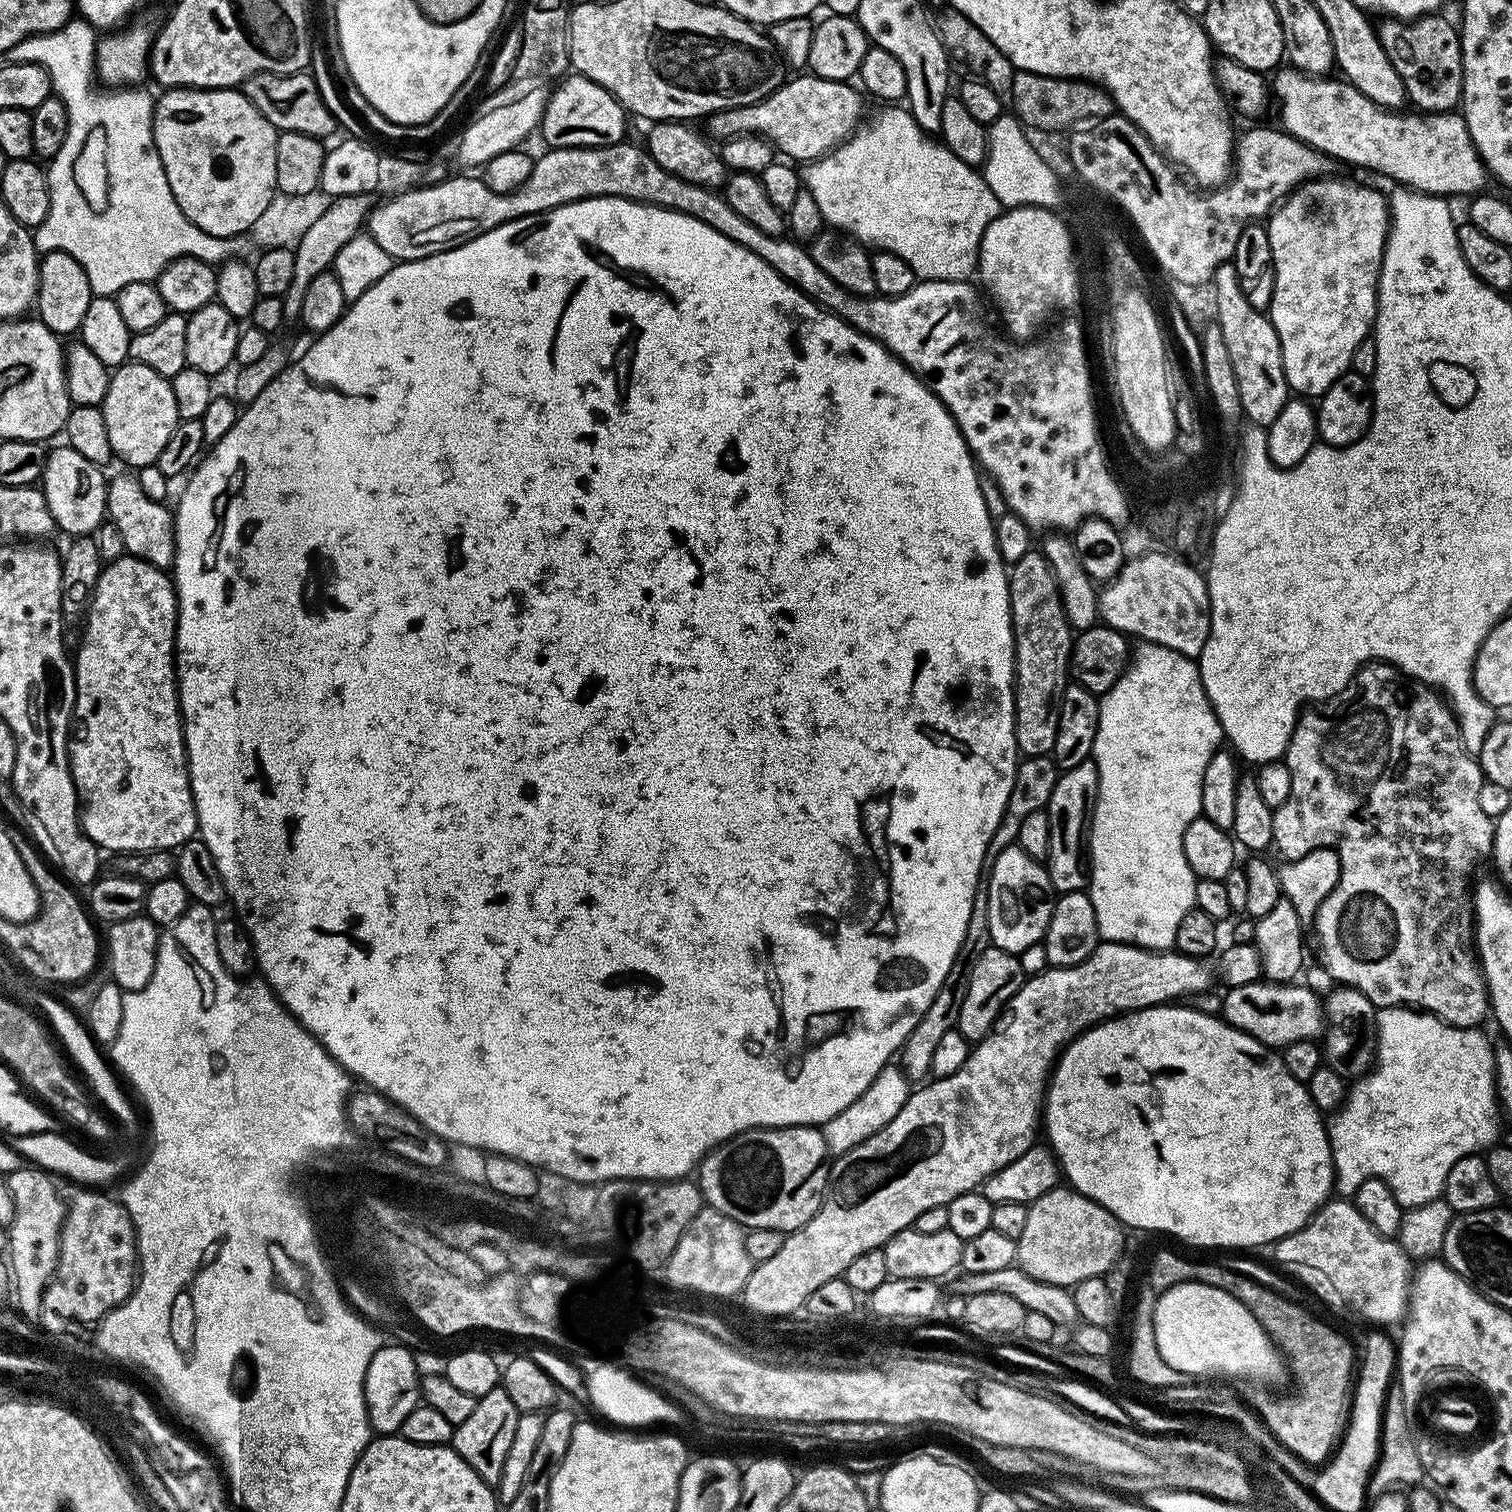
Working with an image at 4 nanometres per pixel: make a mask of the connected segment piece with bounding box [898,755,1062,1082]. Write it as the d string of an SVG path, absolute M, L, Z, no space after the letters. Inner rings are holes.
M1051 755L1024 756L1016 765L1014 786L1010 790L1010 798L1006 802L1006 810L998 822L998 830L994 830L994 838L990 838L990 846L986 846L986 854L982 858L982 870L978 878L978 886L974 890L974 906L970 914L968 929L964 935L962 946L950 966L950 974L946 974L946 982L938 990L934 1002L930 1002L930 1010L922 1014L918 1026L906 1038L898 1053L898 1067L909 1081L920 1082L931 1073L934 1062L934 1050L946 1034L958 1022L958 1010L962 1010L962 998L966 998L966 990L970 986L970 974L974 974L974 966L978 958L982 958L982 950L986 950L992 943L990 938L990 914L988 913L988 891L990 890L990 874L994 870L994 862L998 862L998 854L1002 850L1013 847L1018 838L1018 829L1022 821L1030 814L1043 812L1047 809L1050 794L1054 794L1054 786L1058 782L1061 769L1057 766ZM921 1079L921 1080L920 1080ZM920 1080L920 1081L916 1081Z

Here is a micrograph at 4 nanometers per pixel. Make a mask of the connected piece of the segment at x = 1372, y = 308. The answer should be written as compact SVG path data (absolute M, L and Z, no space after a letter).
M1321 178L1306 180L1299 188L1280 201L1278 207L1267 217L1268 241L1272 251L1272 269L1274 270L1274 294L1266 315L1272 321L1278 334L1278 342L1282 346L1282 366L1286 370L1286 382L1293 393L1304 398L1319 398L1339 377L1352 367L1354 352L1362 341L1370 336L1376 323L1376 295L1378 294L1378 278L1384 257L1384 247L1388 241L1388 225L1390 223L1390 200L1376 188L1368 184L1359 184L1356 180L1336 180L1337 178Z

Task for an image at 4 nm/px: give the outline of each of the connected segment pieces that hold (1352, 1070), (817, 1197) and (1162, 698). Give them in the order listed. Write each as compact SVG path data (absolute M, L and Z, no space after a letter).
M1347 986L1333 987L1333 992L1323 997L1326 1031L1322 1037L1322 1051L1327 1067L1333 1068L1345 1081L1352 1082L1364 1075L1375 1065L1378 1057L1378 1009L1356 988Z
M803 1124L802 1126L786 1126L785 1128L751 1128L742 1134L738 1134L734 1138L730 1138L725 1144L718 1144L698 1165L698 1183L700 1192L704 1195L704 1203L707 1207L718 1210L722 1214L726 1214L730 1218L734 1218L734 1222L743 1224L745 1229L765 1228L766 1230L778 1230L785 1234L796 1232L802 1226L806 1226L806 1222L810 1222L810 1218L814 1218L814 1214L823 1204L825 1195L828 1190L828 1175L832 1172L832 1160L826 1146L826 1138L823 1131L819 1127Z
M1147 642L1137 643L1131 649L1128 666L1118 678L1118 682L1114 682L1110 691L1099 697L1099 701L1098 730L1094 738L1091 759L1096 762L1100 785L1090 825L1090 883L1086 891L1092 898L1101 941L1114 944L1137 944L1140 948L1153 950L1168 950L1175 945L1178 925L1181 924L1182 918L1186 918L1189 910L1196 907L1194 890L1198 878L1190 870L1190 862L1186 862L1182 838L1186 834L1186 826L1190 826L1190 822L1194 822L1196 817L1201 815L1202 774L1206 774L1206 765L1209 764L1210 758L1214 758L1214 754L1221 751L1225 734L1214 714L1206 690L1202 686L1199 663L1193 657L1178 654L1178 650L1170 650L1166 646Z

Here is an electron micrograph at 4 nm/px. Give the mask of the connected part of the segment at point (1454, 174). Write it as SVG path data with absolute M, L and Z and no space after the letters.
M1291 66L1281 67L1275 76L1276 81L1273 84L1271 81L1270 88L1274 93L1274 100L1276 96L1277 102L1280 103L1279 127L1301 140L1303 144L1325 152L1333 161L1345 160L1348 164L1357 164L1360 168L1381 172L1382 175L1397 180L1397 185L1417 192L1428 192L1432 196L1472 198L1485 191L1484 183L1490 180L1490 173L1484 167L1482 158L1470 138L1470 130L1459 111L1421 114L1416 110L1389 110L1370 102L1370 98L1366 98L1362 90L1358 90L1343 78L1332 80L1333 78L1322 76L1307 76Z

